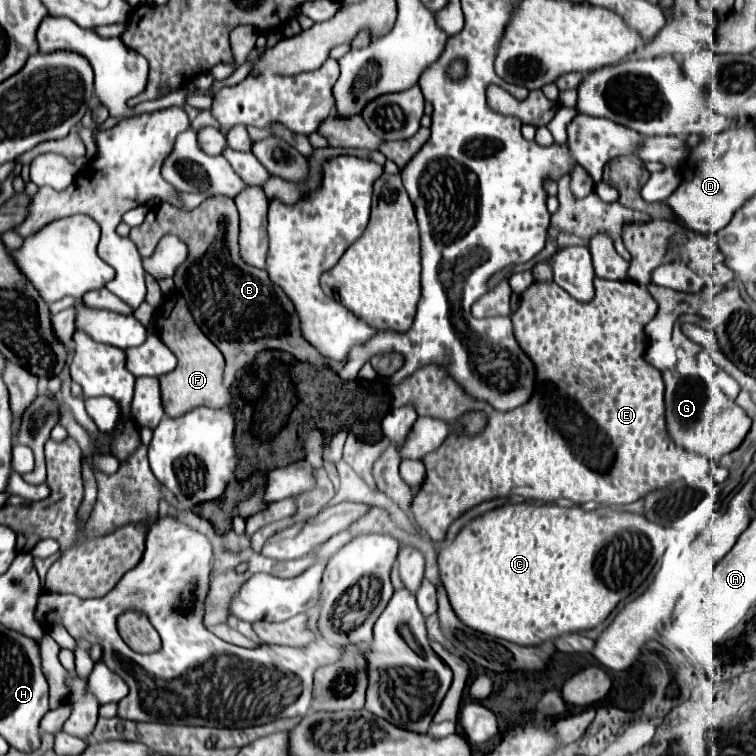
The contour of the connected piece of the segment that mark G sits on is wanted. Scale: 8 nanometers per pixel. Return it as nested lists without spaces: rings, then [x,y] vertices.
[[[680,357],[674,371],[662,373],[666,385],[666,429],[680,449],[684,447],[686,451],[716,461],[722,455],[732,453],[732,449],[740,447],[740,441],[744,441],[752,425],[752,419],[746,415],[744,409],[740,409],[734,401],[730,401],[718,387],[702,381],[700,373],[696,371],[684,373],[684,369],[688,367],[716,367],[716,365],[710,357],[708,359]]]

